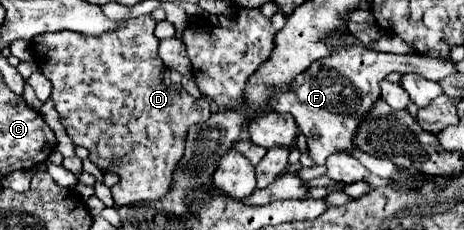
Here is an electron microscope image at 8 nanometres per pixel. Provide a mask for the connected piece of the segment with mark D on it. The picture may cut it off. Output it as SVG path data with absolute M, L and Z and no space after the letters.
M139 16L133 20L123 20L121 26L117 26L117 30L109 32L109 34L101 34L101 36L85 36L85 34L77 34L77 32L69 32L69 30L61 30L61 32L53 32L53 34L39 34L37 38L33 38L31 46L33 46L33 56L35 62L39 64L41 72L51 80L51 98L55 102L55 110L61 114L61 122L65 124L69 136L73 138L73 142L77 146L83 146L89 150L89 160L103 172L115 172L121 180L111 188L113 192L113 200L117 206L127 206L127 204L135 204L141 200L157 200L161 196L165 196L171 188L173 182L173 172L177 168L179 158L185 152L185 134L189 130L189 126L197 124L197 122L205 122L211 116L211 106L207 98L193 98L181 84L173 84L169 78L169 68L161 62L161 58L157 56L157 38L153 34L155 30L155 22L151 16Z

